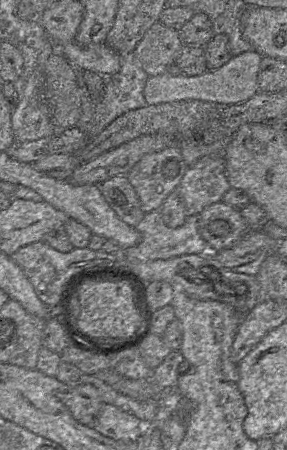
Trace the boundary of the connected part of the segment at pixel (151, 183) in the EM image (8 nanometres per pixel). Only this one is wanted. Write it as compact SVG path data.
M166 148L143 156L127 178L145 214L159 211L166 197L176 190L188 166L179 148Z

